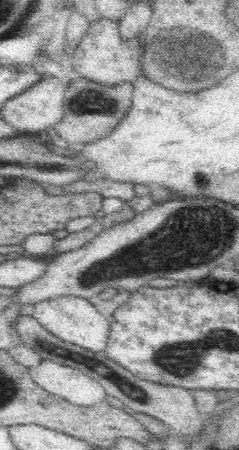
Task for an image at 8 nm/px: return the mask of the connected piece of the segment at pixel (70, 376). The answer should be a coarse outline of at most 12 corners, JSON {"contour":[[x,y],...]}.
{"contour":[[47,359],[31,375],[45,391],[81,407],[105,400],[79,369]]}

